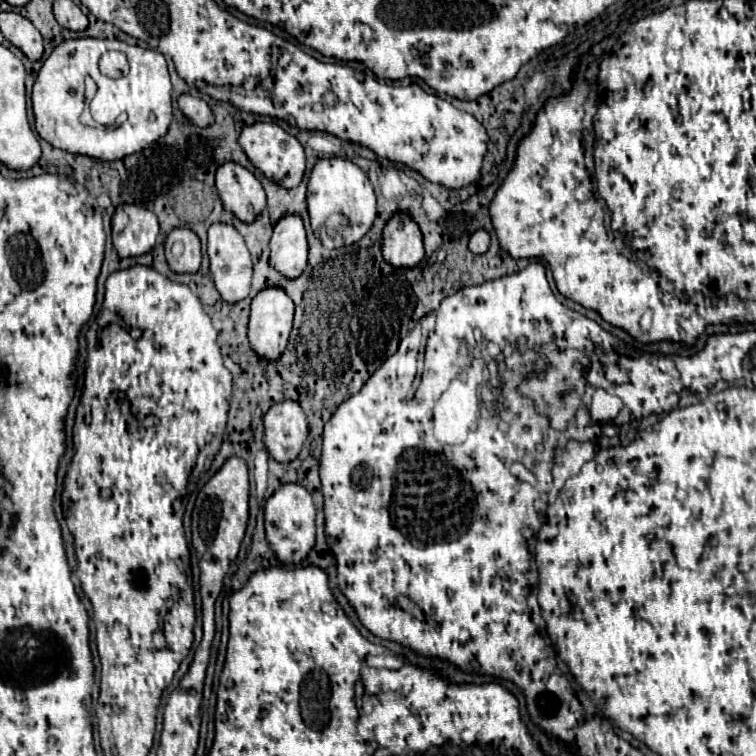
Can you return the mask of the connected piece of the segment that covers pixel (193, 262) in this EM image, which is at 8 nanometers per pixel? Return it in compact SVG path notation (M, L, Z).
M174 228L166 238L166 260L174 272L196 272L200 268L200 238L188 228Z

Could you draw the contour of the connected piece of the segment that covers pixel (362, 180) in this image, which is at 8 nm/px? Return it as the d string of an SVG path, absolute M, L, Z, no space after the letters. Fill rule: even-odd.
M346 158L318 160L308 180L308 212L316 238L320 238L326 248L340 248L358 242L372 228L376 218L376 194L368 176L354 162ZM332 214L344 216L348 220L350 234L344 234L344 220L330 220Z

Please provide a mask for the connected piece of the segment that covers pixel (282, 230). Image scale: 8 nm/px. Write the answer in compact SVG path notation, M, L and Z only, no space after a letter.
M284 214L270 240L270 264L288 278L302 274L308 264L308 240L304 222L298 214Z

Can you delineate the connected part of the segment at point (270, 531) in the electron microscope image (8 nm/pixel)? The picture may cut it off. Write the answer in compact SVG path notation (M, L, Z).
M299 483L285 484L266 501L263 512L266 536L278 560L300 564L312 550L316 536L316 508L310 492Z

